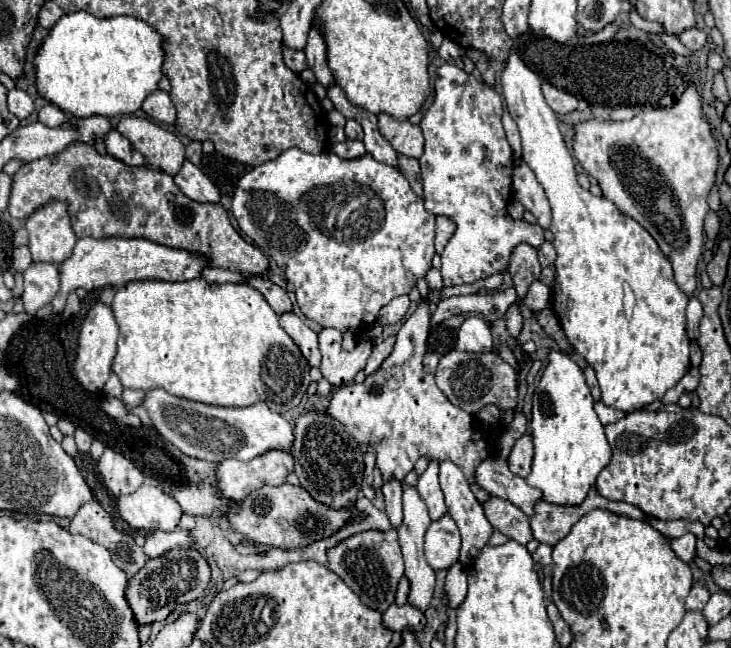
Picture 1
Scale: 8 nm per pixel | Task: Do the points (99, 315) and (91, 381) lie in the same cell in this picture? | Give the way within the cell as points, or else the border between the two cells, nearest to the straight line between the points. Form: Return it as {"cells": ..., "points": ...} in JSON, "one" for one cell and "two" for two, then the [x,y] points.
{"cells":"one","points":[[93,368]]}

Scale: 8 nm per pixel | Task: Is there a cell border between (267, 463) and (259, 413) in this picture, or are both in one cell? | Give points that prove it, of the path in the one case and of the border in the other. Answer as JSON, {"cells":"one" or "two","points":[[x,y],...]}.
{"cells":"two","points":[[216,463],[228,458],[247,462],[262,456],[262,454],[270,450],[281,450],[291,453]]}

